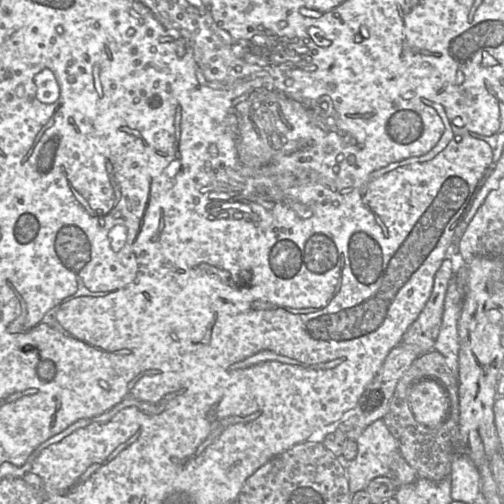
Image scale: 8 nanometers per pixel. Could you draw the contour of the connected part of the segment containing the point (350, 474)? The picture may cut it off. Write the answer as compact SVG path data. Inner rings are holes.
M383 419L370 424L356 439L358 452L346 472L352 493L366 489L371 480L391 475L391 463L400 453L398 441Z

